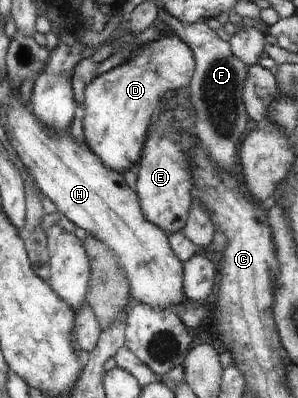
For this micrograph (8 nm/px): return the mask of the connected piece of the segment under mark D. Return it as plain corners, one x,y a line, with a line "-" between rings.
170,32
160,33
155,39
140,45
136,48
133,56
129,56
126,60
125,64
111,68
108,72
93,78
85,86
83,98
79,101
80,106
83,106
80,118
85,144
107,168
111,168
119,174
129,170
139,160
147,130
162,101
173,92
185,90
194,72
194,59
191,50

